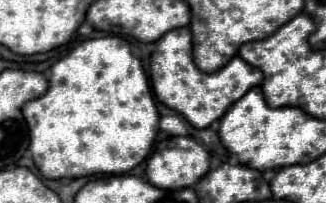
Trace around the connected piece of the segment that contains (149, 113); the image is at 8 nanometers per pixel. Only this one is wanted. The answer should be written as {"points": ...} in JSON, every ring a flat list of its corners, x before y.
{"points":[[120,36,92,38,78,44,52,66,50,88,44,96,24,104,22,114,30,130,30,152,44,178,80,178,94,174,126,174,153,151,158,134,158,110,142,62]]}

